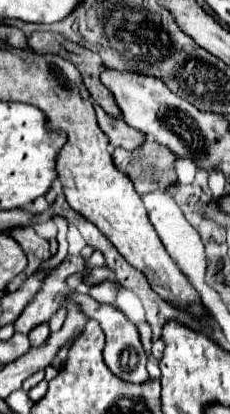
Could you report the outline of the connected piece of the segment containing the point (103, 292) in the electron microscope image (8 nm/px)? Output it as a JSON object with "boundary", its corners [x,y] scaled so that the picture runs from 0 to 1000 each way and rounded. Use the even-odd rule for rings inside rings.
{"boundary":[[[470,681],[391,691],[383,710],[391,710],[409,725],[435,729],[435,734],[496,734],[496,729],[504,729],[504,691],[496,691],[496,686],[470,686]]]}

